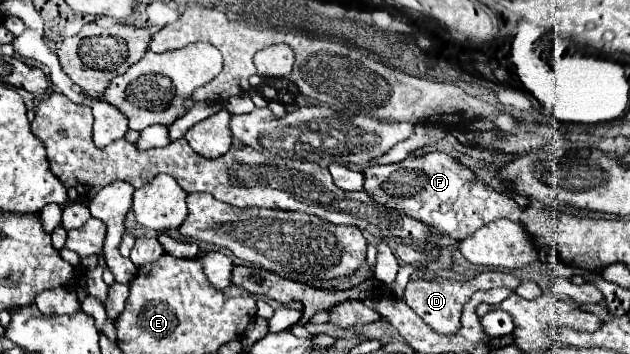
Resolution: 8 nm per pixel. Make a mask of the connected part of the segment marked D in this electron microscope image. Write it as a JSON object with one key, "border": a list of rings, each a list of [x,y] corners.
{"border":[[[484,271],[484,273],[478,273],[476,277],[466,279],[466,281],[450,281],[450,279],[442,279],[442,277],[436,277],[436,279],[412,279],[408,283],[408,287],[404,289],[402,301],[406,305],[410,305],[436,333],[454,335],[462,327],[462,323],[460,323],[462,309],[476,291],[492,289],[492,287],[508,287],[508,289],[516,291],[516,287],[520,283],[522,281],[514,273],[506,273],[506,271]]]}

